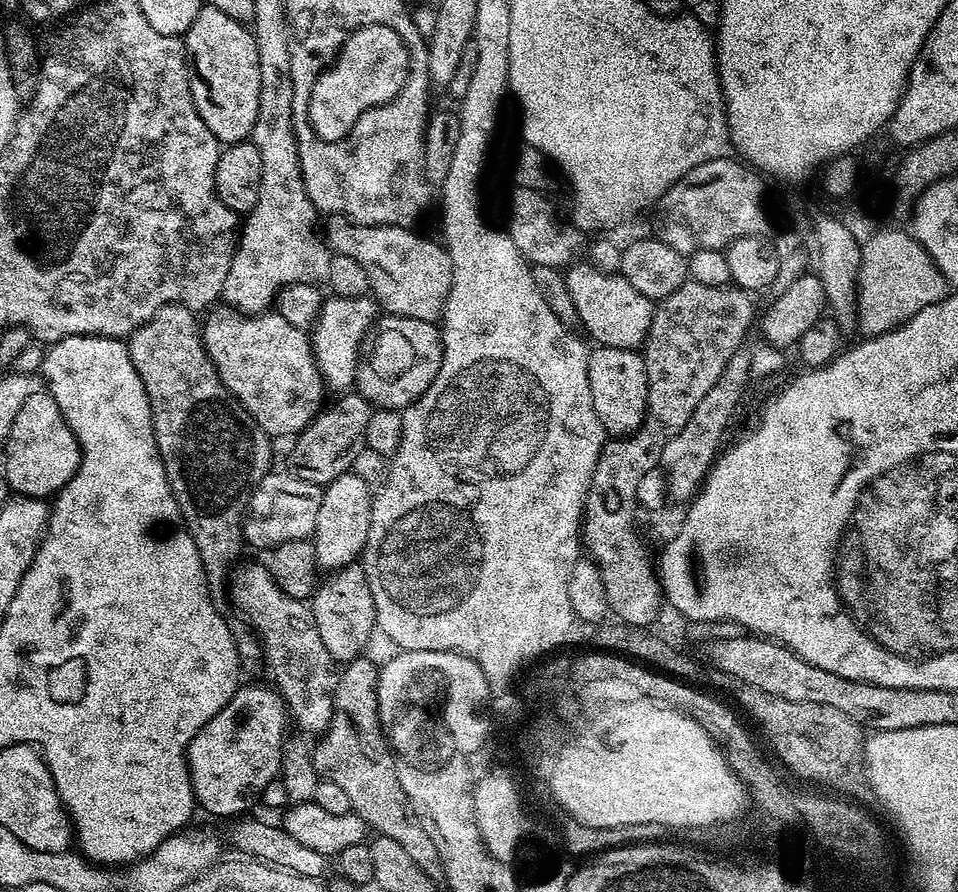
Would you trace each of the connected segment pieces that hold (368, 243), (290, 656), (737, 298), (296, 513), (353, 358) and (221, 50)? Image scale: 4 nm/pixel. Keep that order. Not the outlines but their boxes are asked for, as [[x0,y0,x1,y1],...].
[[326,215,452,321],[226,563,338,734],[596,280,752,468],[244,470,325,550],[310,296,377,390],[183,7,258,145]]

